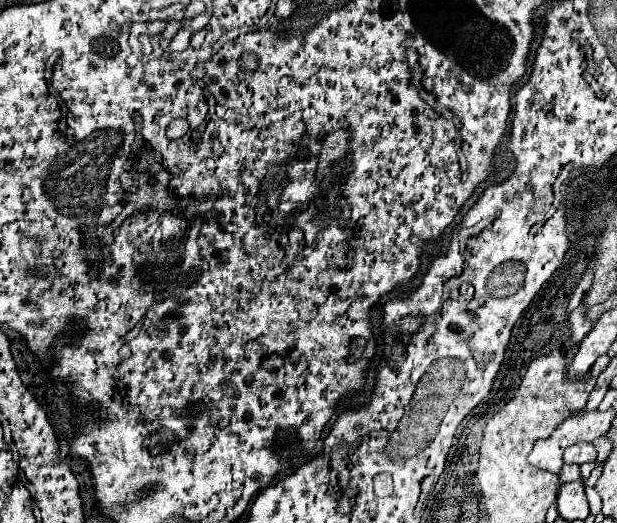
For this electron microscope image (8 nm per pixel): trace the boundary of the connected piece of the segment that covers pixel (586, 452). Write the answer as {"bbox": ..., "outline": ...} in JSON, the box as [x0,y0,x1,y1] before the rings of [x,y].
{"bbox":[563,442,597,464],"outline":[[[579,442],[565,450],[563,460],[569,464],[583,464],[583,462],[595,462],[597,460],[597,448],[593,442]]]}

